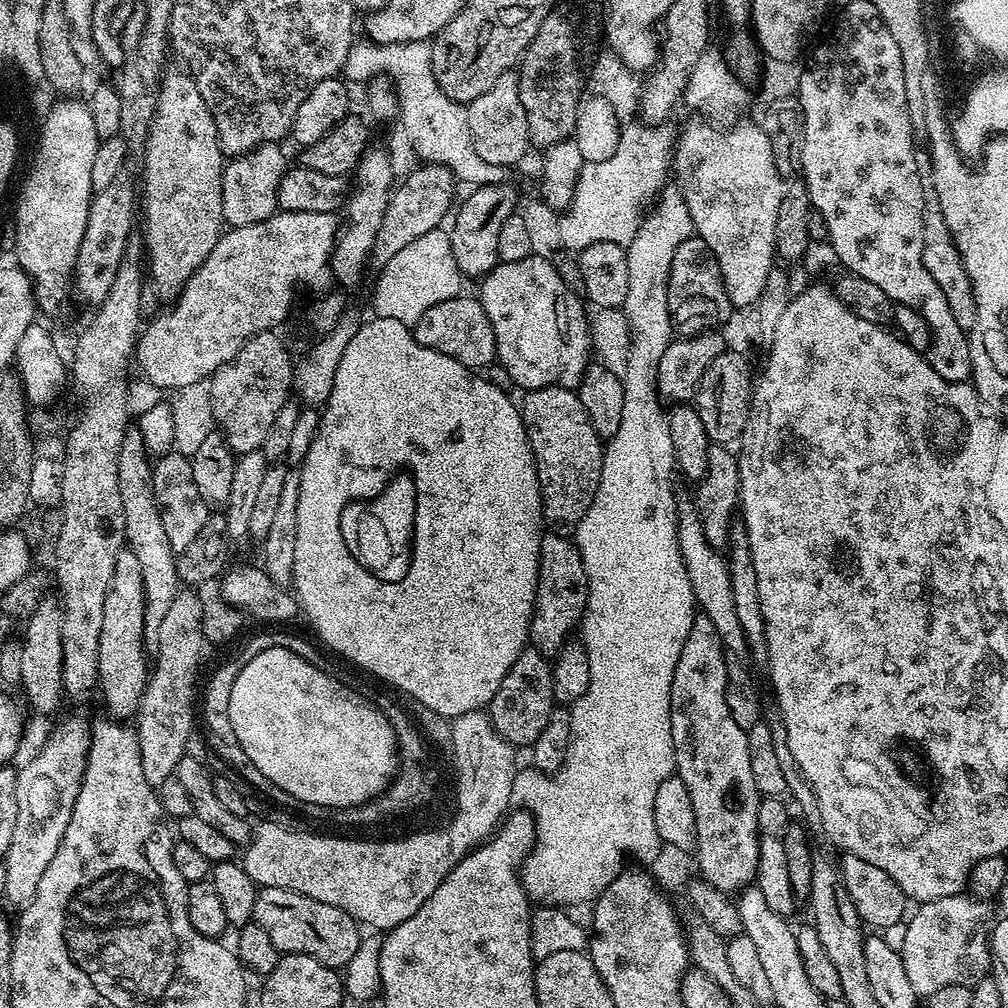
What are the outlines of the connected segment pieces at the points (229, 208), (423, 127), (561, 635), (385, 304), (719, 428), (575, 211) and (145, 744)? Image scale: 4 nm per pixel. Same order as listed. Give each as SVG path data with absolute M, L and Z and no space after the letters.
M279 143L263 144L254 151L247 152L244 156L231 157L225 163L224 173L222 174L222 214L224 215L225 225L233 228L250 226L254 222L262 222L266 218L270 218L272 213L277 211L278 184L282 182L285 171L290 164L280 147Z
M358 40L353 43L347 61L344 63L343 75L351 83L362 82L362 84L375 77L385 76L389 79L396 94L397 113L401 122L399 122L400 128L410 138L415 152L423 163L446 165L459 183L464 182L472 188L482 185L500 185L511 181L511 168L483 161L478 156L474 147L473 135L470 134L468 107L442 93L437 79L434 78L432 48L427 41L388 44L375 44L369 40L361 41Z
M548 530L540 538L540 565L538 566L538 582L536 583L536 600L532 604L532 621L528 627L528 639L531 647L545 654L555 654L577 631L578 625L584 619L584 609L588 606L588 579L582 562L582 554L575 543L564 536L559 536L559 531Z
M443 227L430 230L405 246L384 269L375 277L376 289L372 292L372 308L376 316L394 318L394 322L414 325L430 306L437 302L446 302L446 298L461 295L462 277L458 270L458 262L454 262L452 237Z
M726 350L706 366L706 374L698 382L698 390L694 397L694 406L702 418L702 426L706 430L712 444L732 446L739 441L748 415L752 409L752 389L754 372L748 365L749 357L742 352Z
M640 124L623 125L617 150L609 159L585 163L581 167L572 204L559 217L561 249L579 254L594 242L627 246L634 234L638 234L638 226L644 221L650 205L665 187L664 178L674 158L673 133L671 136L666 129L660 128L664 126Z
M181 590L170 605L166 618L162 618L162 627L158 630L158 650L154 654L140 709L134 717L142 774L146 776L146 782L157 790L166 778L175 773L178 762L185 756L187 739L194 734L192 711L198 708L196 675L200 672L200 655L204 648L202 602L195 591Z

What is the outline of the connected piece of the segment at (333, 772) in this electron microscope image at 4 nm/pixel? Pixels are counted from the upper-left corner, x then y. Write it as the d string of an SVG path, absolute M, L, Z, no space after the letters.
M274 648L262 650L254 658L250 658L250 662L246 662L246 666L242 666L242 670L234 678L234 690L230 690L228 714L230 724L234 728L239 751L243 752L245 758L270 783L282 790L286 790L286 794L290 794L301 805L317 804L319 807L344 808L358 806L367 802L367 800L374 799L385 791L397 773L396 736L394 730L391 728L389 714L387 715L380 708L375 708L362 693L355 692L355 690L356 688L353 685L338 682L338 679L332 678L329 674L324 674L322 670L318 670L316 666L312 666L310 662L306 662L305 658L288 649Z

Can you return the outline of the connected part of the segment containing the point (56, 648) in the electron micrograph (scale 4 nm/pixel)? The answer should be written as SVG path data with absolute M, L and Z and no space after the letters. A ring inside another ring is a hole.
M55 599L40 601L36 611L27 617L22 634L22 674L19 687L24 688L28 704L40 716L48 716L60 704L64 689L62 682L62 630L60 608ZM53 600L53 601L52 601ZM28 624L28 625L27 625Z

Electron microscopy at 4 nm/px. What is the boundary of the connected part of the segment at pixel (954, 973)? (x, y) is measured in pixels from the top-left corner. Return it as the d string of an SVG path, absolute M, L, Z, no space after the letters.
M961 894L920 904L917 912L907 917L906 942L899 954L917 996L929 998L942 987L955 984L972 986L989 975L988 967L994 964L990 947L992 907L989 901Z

